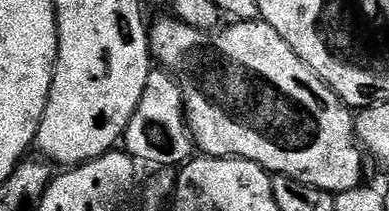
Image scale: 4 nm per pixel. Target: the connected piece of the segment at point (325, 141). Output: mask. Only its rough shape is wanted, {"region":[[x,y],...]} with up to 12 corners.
{"region":[[256,20],[152,21],[206,157],[333,195],[349,107]]}

